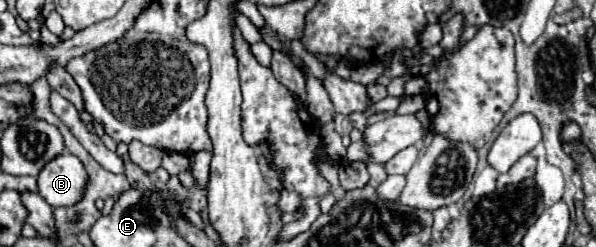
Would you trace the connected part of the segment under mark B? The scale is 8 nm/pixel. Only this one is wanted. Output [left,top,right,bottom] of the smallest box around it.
[37,151,87,207]

